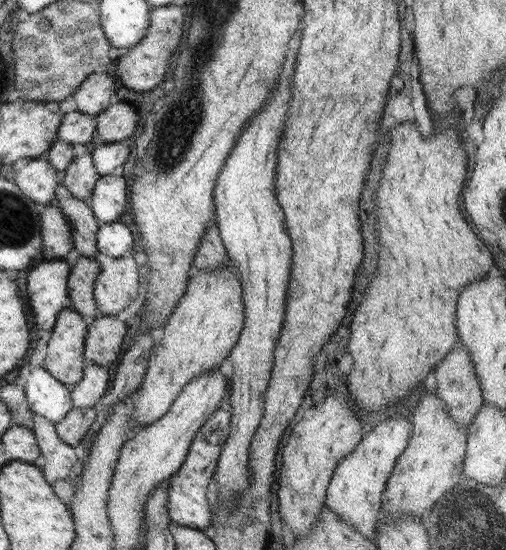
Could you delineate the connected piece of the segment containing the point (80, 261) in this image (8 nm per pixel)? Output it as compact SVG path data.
M81 256L70 264L67 290L71 299L71 308L88 321L99 318L99 308L95 302L93 289L100 265L95 257Z

